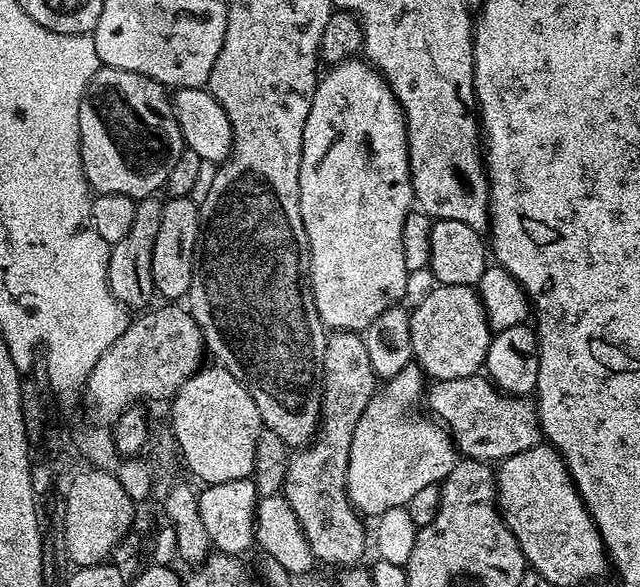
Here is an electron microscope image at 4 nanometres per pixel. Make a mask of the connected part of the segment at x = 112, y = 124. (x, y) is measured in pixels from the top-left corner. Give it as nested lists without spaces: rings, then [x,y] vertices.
[[[99,66],[80,101],[80,157],[91,192],[122,193],[135,201],[157,196],[183,149],[167,88],[128,69]]]

